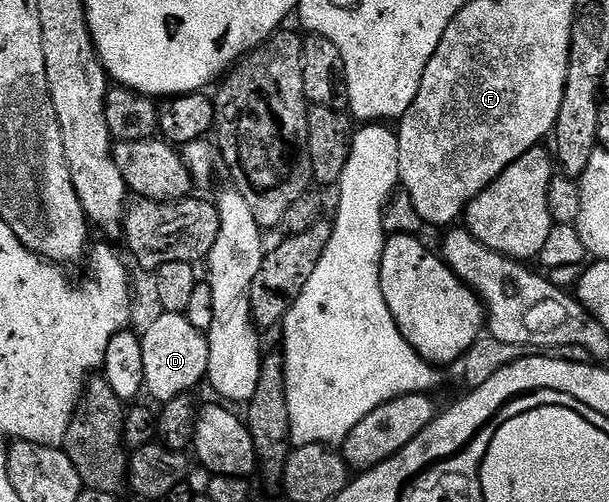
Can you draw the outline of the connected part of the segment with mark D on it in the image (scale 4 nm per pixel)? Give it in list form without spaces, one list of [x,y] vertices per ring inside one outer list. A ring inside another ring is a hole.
[[[159,313],[159,318],[141,335],[144,358],[143,384],[158,404],[171,402],[182,394],[190,394],[207,381],[210,339],[197,330],[186,314]]]

